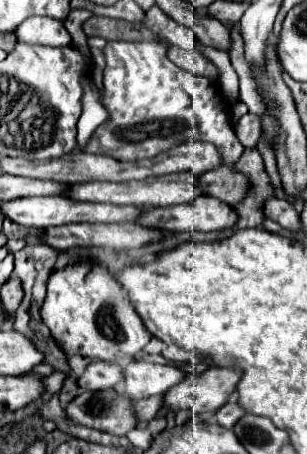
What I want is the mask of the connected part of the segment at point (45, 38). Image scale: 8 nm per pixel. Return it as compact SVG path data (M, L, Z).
M28 17L16 29L16 35L24 43L38 43L50 47L64 47L72 43L72 37L64 23L52 17Z

